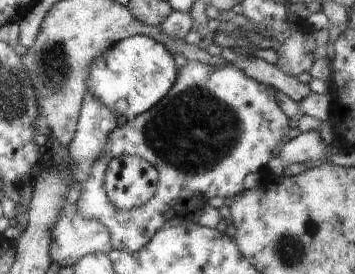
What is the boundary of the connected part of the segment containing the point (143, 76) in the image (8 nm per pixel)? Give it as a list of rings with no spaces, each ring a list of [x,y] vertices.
[[[131,36],[118,41],[93,60],[85,80],[86,94],[99,100],[101,106],[117,118],[125,116],[131,120],[153,109],[167,95],[175,84],[177,72],[174,56],[164,44],[149,36]]]

